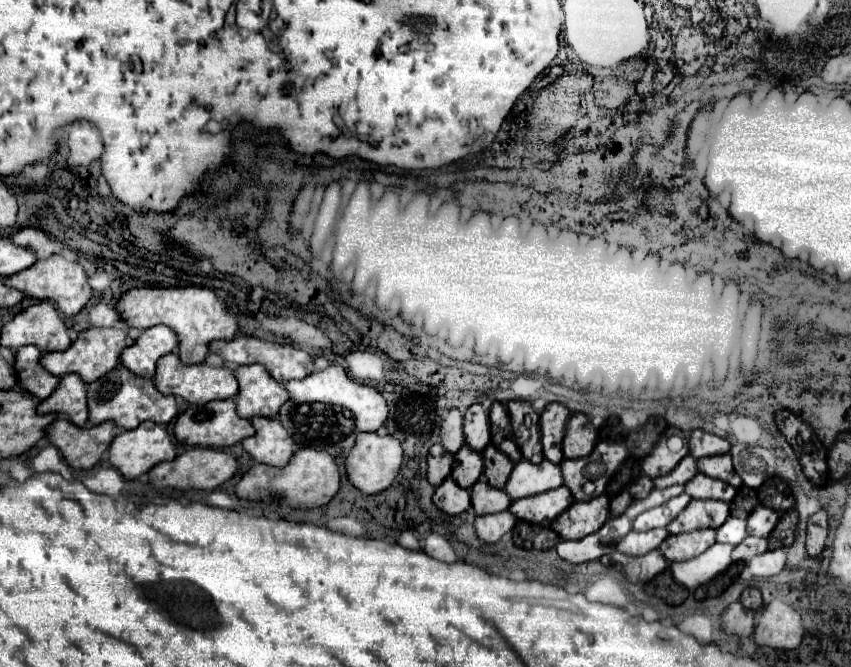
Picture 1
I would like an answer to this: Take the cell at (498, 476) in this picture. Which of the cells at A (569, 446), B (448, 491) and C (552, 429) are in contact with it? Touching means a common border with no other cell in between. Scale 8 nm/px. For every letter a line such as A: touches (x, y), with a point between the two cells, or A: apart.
A: apart
B: apart
C: apart

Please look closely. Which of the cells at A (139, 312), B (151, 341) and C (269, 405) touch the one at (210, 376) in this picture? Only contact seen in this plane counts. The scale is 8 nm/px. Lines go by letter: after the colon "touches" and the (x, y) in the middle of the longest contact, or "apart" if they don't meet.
A: touches (187, 363)
B: touches (160, 359)
C: touches (237, 383)

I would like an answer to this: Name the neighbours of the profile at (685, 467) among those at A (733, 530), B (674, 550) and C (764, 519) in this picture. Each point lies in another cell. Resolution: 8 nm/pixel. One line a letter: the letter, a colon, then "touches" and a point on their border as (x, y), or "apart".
A: apart
B: apart
C: apart

